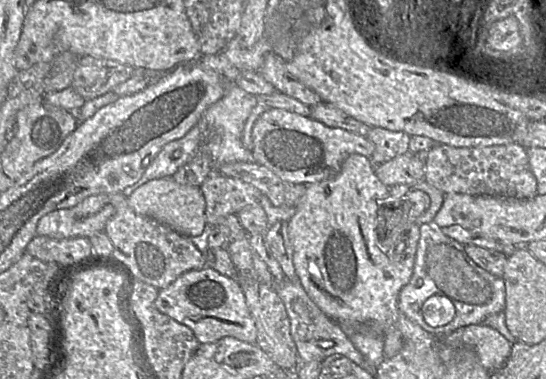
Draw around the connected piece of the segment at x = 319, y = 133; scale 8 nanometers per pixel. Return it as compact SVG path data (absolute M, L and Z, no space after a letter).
M270 108L256 121L253 133L252 154L255 162L267 167L282 180L293 184L313 184L335 177L341 170L343 162L351 154L357 153L372 159L374 144L366 136L333 128L311 118L283 109Z

